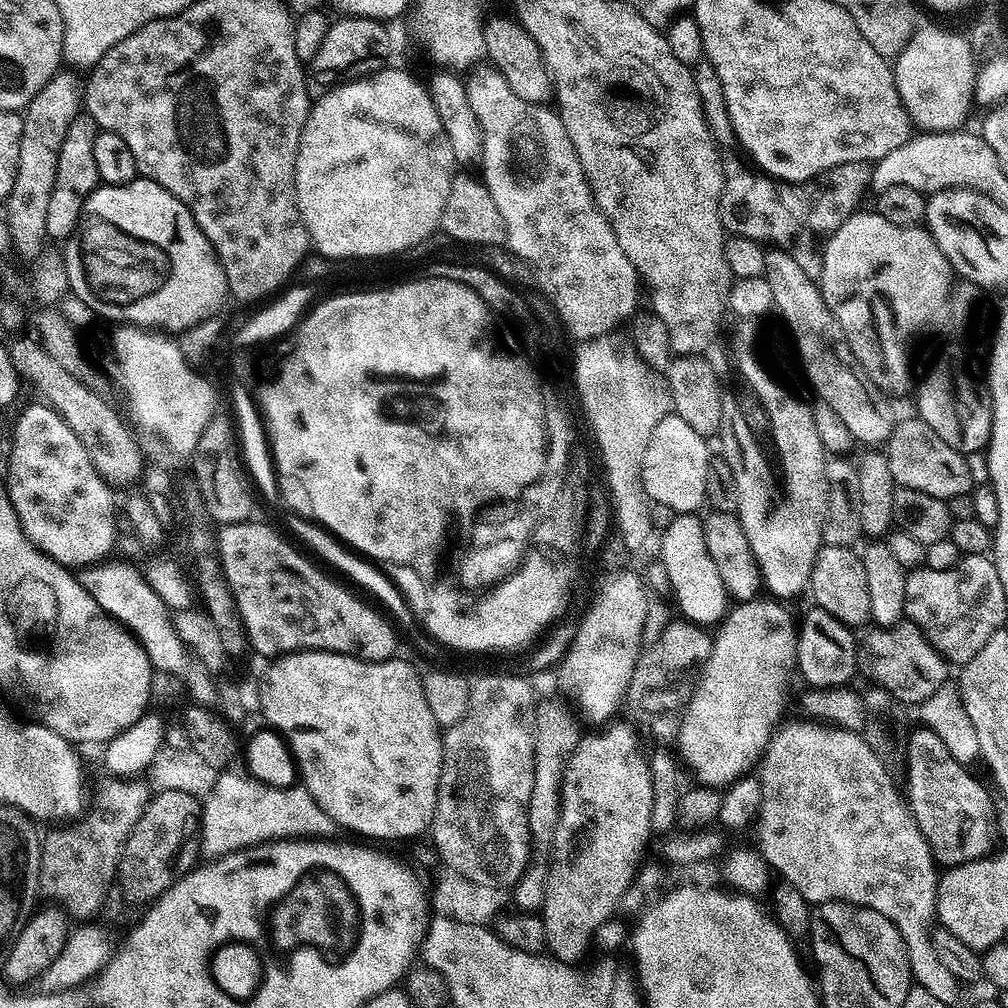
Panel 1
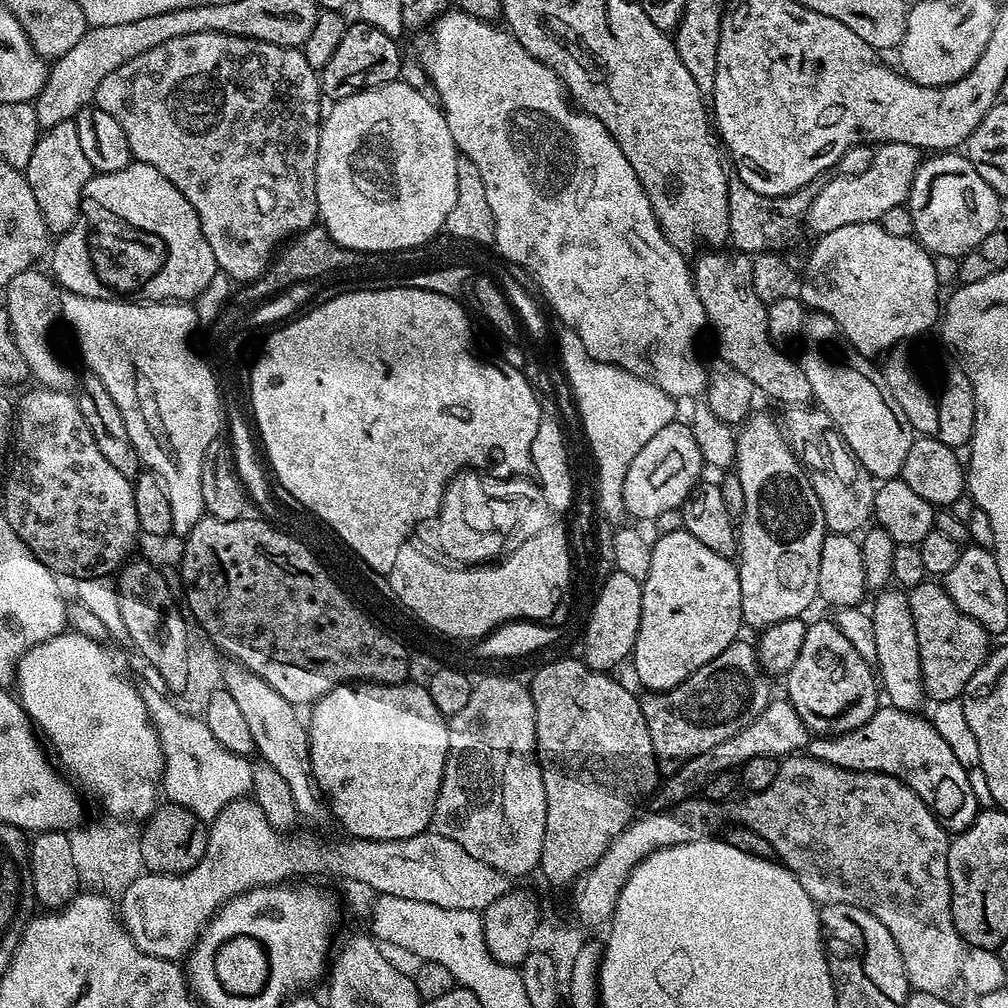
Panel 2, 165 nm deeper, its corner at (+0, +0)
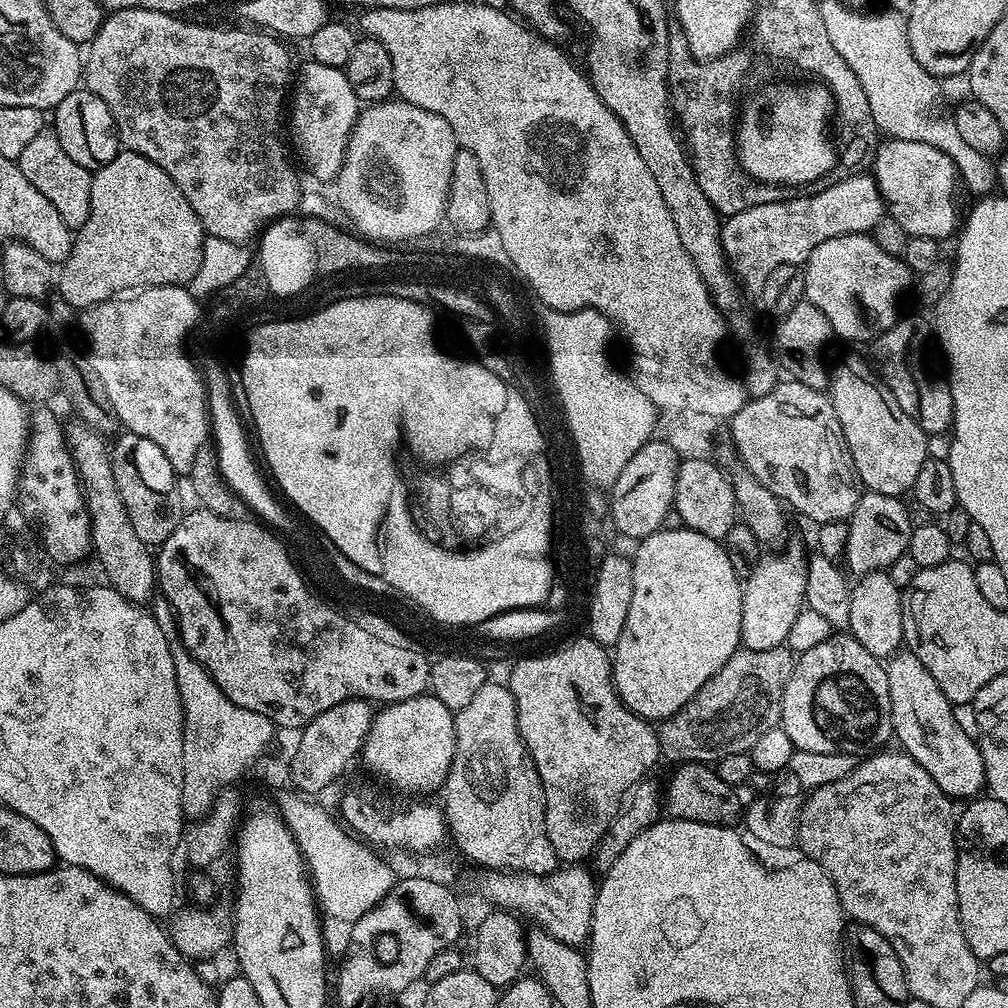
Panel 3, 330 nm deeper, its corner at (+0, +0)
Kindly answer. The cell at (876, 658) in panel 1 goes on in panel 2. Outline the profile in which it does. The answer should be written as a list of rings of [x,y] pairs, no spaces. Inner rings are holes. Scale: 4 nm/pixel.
[[[943,583],[927,585],[925,600],[909,599],[908,605],[914,614],[914,630],[918,634],[918,654],[922,666],[924,690],[933,701],[955,700],[963,693],[966,682],[974,678],[974,670],[982,666],[990,651],[990,634],[974,618],[962,614],[948,597]]]

